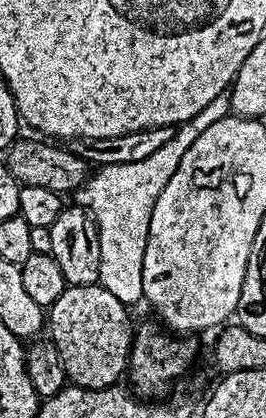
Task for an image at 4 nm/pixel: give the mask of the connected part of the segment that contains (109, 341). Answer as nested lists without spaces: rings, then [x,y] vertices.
[[[98,283],[80,285],[79,287],[67,286],[60,297],[48,309],[48,335],[56,345],[56,353],[60,353],[60,361],[66,370],[66,378],[73,386],[87,387],[88,389],[104,389],[113,387],[118,379],[127,374],[130,361],[130,344],[134,342],[135,324],[130,324],[130,315],[127,304],[116,301],[108,289]]]

